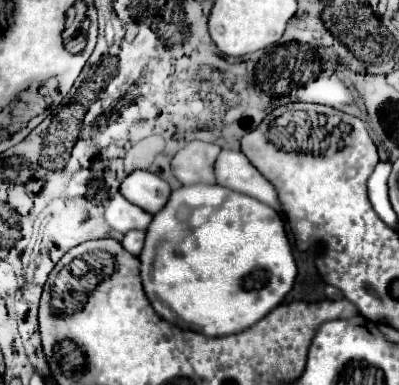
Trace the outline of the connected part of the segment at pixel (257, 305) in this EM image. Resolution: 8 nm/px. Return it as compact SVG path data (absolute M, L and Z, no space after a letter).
M192 184L174 190L166 206L154 214L138 258L142 288L156 314L170 324L212 338L254 326L286 298L296 282L296 262L282 216L264 202L218 184Z

